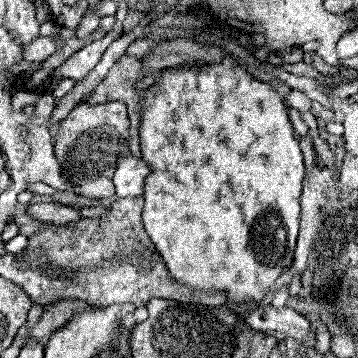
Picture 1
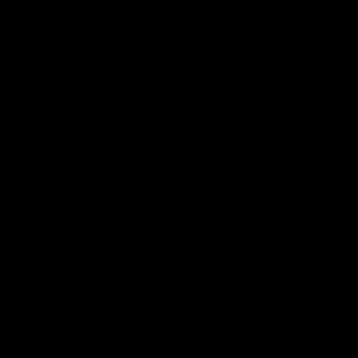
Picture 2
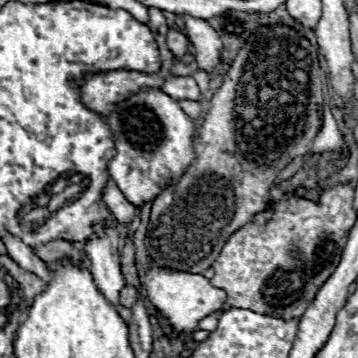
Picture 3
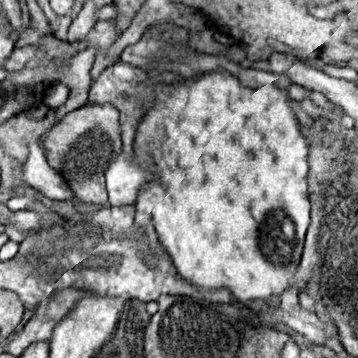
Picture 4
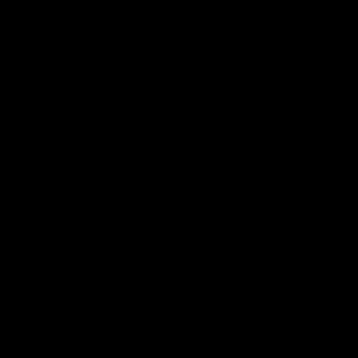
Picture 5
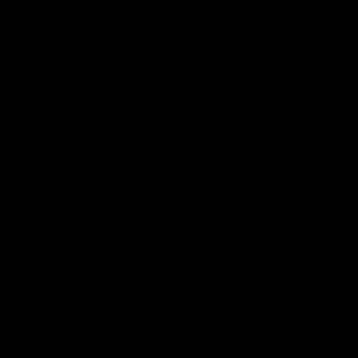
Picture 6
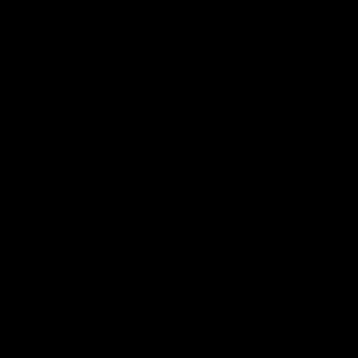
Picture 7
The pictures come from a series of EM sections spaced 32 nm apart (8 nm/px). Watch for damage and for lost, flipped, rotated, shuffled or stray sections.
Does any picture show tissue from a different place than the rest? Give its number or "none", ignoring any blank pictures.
3

